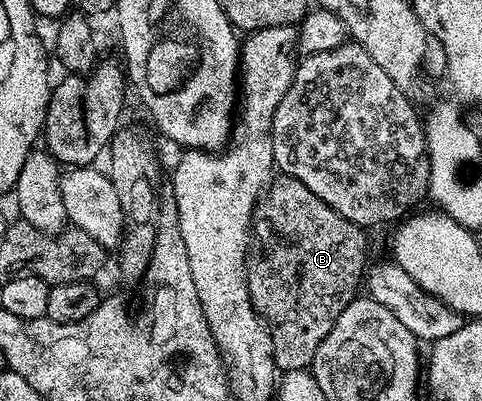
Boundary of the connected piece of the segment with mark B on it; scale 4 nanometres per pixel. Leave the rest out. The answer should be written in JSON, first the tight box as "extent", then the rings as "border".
{"extent":[246,176,368,373],"border":[[[276,176],[273,177],[272,183],[269,184],[267,190],[260,195],[260,201],[256,204],[256,211],[252,214],[250,234],[254,239],[254,249],[249,253],[246,263],[248,268],[248,291],[254,308],[268,325],[268,330],[272,334],[271,343],[274,345],[274,360],[277,369],[285,373],[309,369],[315,363],[317,350],[321,346],[322,340],[326,340],[326,336],[330,336],[330,328],[334,328],[338,316],[342,316],[342,308],[346,308],[357,298],[359,290],[356,289],[359,286],[361,289],[362,279],[366,274],[364,261],[368,258],[368,238],[364,235],[367,234],[365,227],[354,224],[350,220],[346,220],[346,216],[334,212],[334,208],[330,208],[330,204],[326,204],[326,200],[318,200],[318,196],[314,196],[314,192],[310,192],[310,188],[306,188],[306,184],[302,184],[302,180],[294,180],[287,176]]]}

